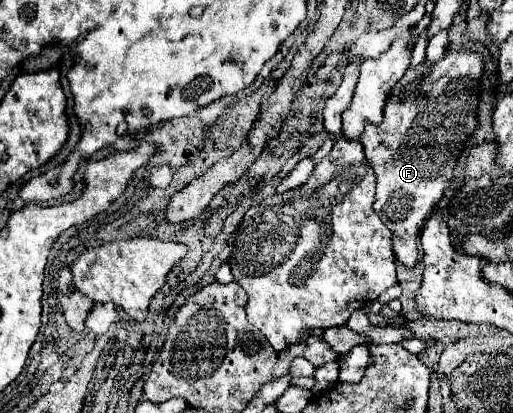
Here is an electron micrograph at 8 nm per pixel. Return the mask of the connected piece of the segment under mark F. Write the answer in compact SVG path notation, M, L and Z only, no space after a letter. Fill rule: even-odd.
M468 49L450 51L444 59L436 61L430 71L426 71L424 65L420 65L418 71L426 73L426 77L402 77L386 101L384 121L378 127L366 127L360 139L378 179L372 209L394 235L396 259L410 269L418 263L416 239L422 225L444 191L452 185L452 143L464 141L476 129L484 59ZM452 119L464 119L466 129L456 127Z

